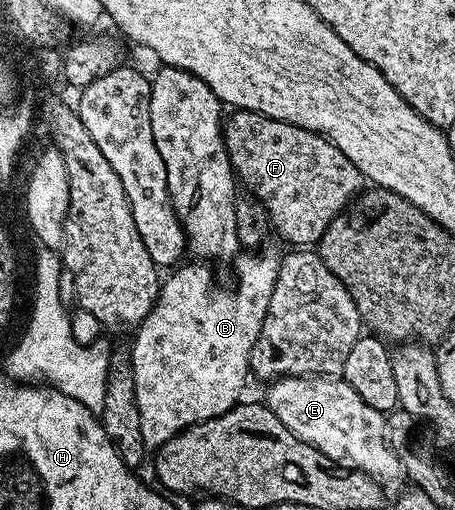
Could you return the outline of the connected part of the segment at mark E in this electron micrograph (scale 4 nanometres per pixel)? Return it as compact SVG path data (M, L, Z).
M334 375L279 377L269 382L264 403L304 443L314 445L335 466L359 469L387 483L403 472L402 462L388 440L388 421L376 407L368 407L347 381Z

